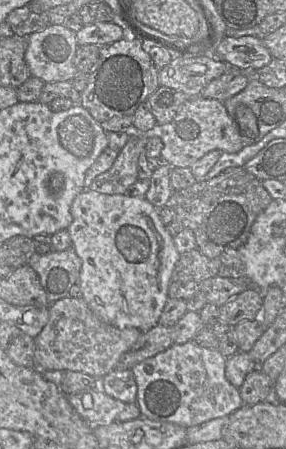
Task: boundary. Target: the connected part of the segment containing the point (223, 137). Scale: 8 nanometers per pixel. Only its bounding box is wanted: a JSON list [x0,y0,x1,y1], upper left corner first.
[154,95,244,168]

